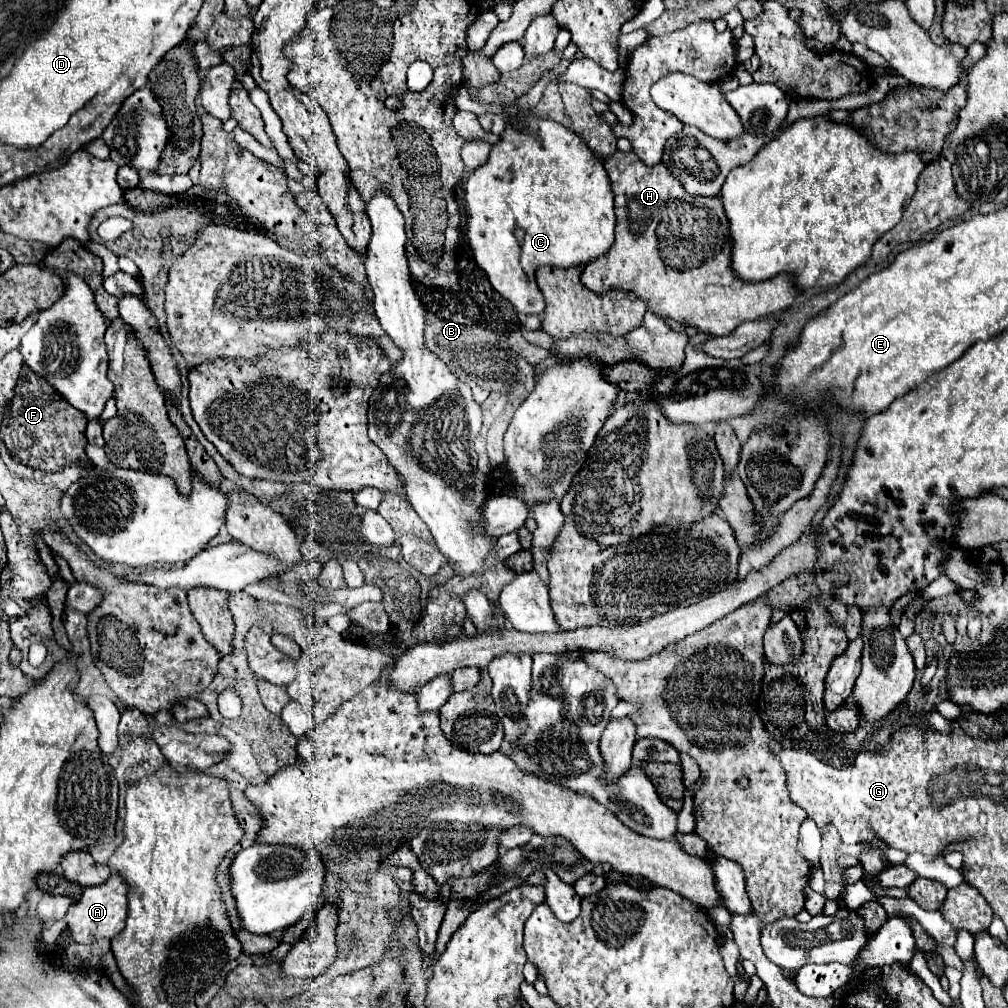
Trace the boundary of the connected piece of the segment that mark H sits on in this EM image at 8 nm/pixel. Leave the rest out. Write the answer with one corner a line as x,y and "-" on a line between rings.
615,151
611,157
603,161
603,167
611,181
611,191
615,195
615,241
609,251
595,261
587,263
581,275
581,281
595,293
603,293
609,289
625,289
633,291
641,297
653,313
659,313
663,319
689,321
689,325
699,331
707,331
711,335
727,335
735,331
741,323
763,319
773,313
785,311
801,289
795,285
789,273
777,275
767,281
749,283
735,275
731,269
731,249
733,241
729,235
729,219
723,209
721,197
703,197
689,195
681,189
681,181
673,177
673,173
663,165
645,165
633,151

